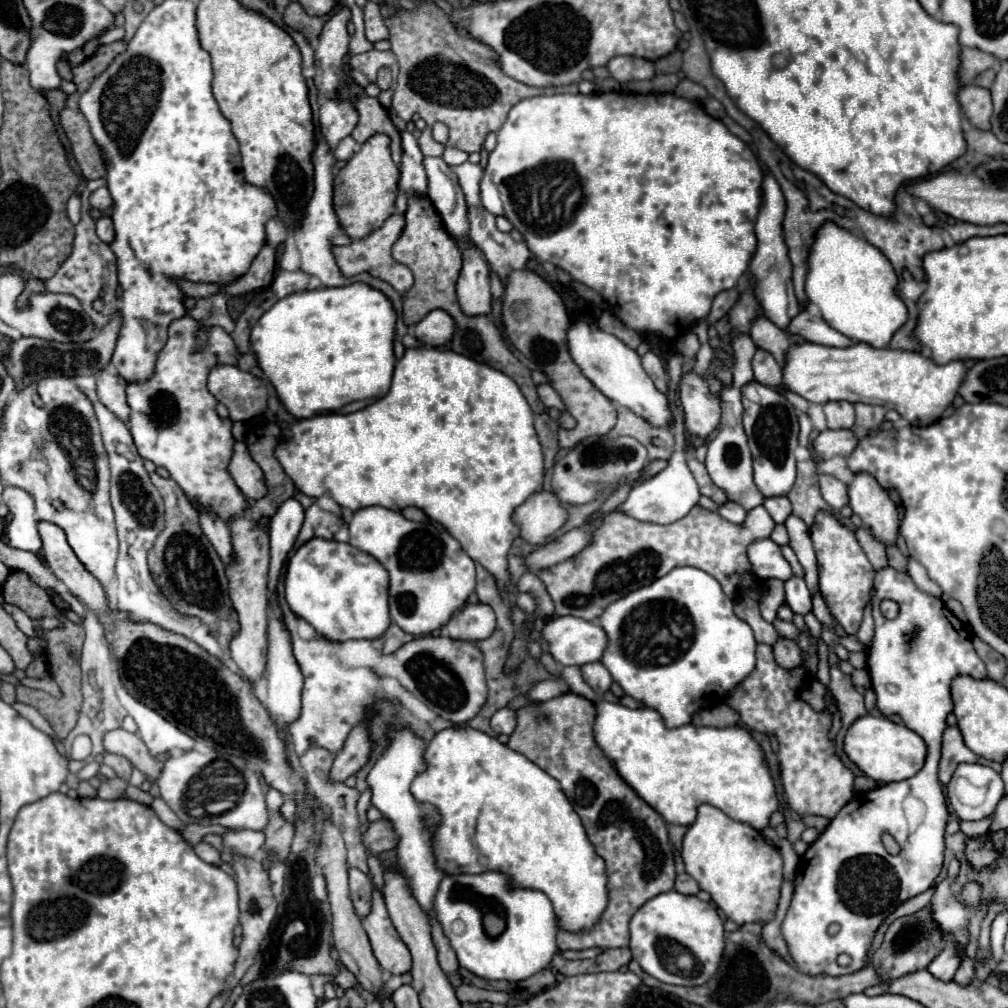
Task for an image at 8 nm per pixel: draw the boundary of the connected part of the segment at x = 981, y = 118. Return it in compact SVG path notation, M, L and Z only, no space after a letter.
M968 84L960 88L958 102L962 106L964 116L970 120L972 126L978 130L990 130L990 116L992 116L992 100L986 88Z

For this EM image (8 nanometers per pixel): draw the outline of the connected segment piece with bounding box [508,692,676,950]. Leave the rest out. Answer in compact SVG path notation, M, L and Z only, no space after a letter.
M566 692L558 698L552 698L542 704L530 704L518 710L518 726L510 734L508 746L520 754L524 754L528 760L532 760L536 766L540 766L544 772L548 772L552 778L560 782L560 788L564 790L566 798L570 800L574 812L580 816L582 826L586 830L586 836L590 838L596 854L606 862L606 874L608 874L608 906L600 920L582 932L558 932L558 948L560 950L584 950L584 948L622 948L628 946L630 934L628 924L634 912L648 902L652 896L658 896L662 892L668 892L674 888L674 856L672 846L668 842L668 830L662 816L652 810L644 800L640 800L634 790L616 774L608 758L602 754L602 750L596 746L592 736L592 722L594 722L594 704L578 694Z

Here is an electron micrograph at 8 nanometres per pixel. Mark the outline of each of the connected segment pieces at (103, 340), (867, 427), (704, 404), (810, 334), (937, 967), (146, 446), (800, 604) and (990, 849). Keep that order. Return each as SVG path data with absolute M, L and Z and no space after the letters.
M116 316L108 326L102 328L94 338L82 342L82 344L62 344L62 342L48 342L34 336L22 336L16 340L10 340L8 344L8 356L6 356L6 372L14 380L16 390L24 390L44 378L60 378L60 376L92 376L110 362L116 336L120 330L120 316Z
M856 404L856 436L864 438L872 428L880 426L884 420L884 408L882 406L870 406L870 404Z
M694 370L686 372L680 380L680 402L684 408L684 434L688 438L708 438L720 422L720 396L710 392L710 382Z
M802 310L798 316L794 316L786 328L788 334L802 336L804 340L820 346L836 346L844 348L850 346L852 340L848 340L844 334L836 332L832 326L828 326L820 314L814 314L814 310Z
M946 942L942 946L940 954L928 964L926 970L934 978L938 978L942 982L950 982L954 978L954 972L958 970L958 966L960 966L960 954L958 954L958 950L956 950L956 946L952 942Z
M182 316L168 328L168 342L158 352L156 372L144 384L128 384L128 430L142 458L164 466L184 494L208 506L222 520L244 512L244 494L236 488L226 466L232 458L232 422L216 414L216 398L206 388L206 376L216 364L236 364L236 348L222 328L208 328L208 348L196 352L196 320Z
M792 576L784 582L786 590L786 604L792 608L794 614L806 614L812 610L812 598L806 588L806 582L800 576Z
M972 836L966 838L966 860L974 870L994 870L1002 858L996 844L984 836Z

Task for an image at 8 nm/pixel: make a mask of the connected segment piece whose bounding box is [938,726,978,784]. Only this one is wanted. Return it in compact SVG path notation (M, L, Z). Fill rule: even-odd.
M948 726L944 730L944 742L942 742L942 758L940 758L940 782L942 784L948 784L956 766L962 764L962 762L976 762L978 756L966 748L964 740L962 740L962 734L956 726Z

